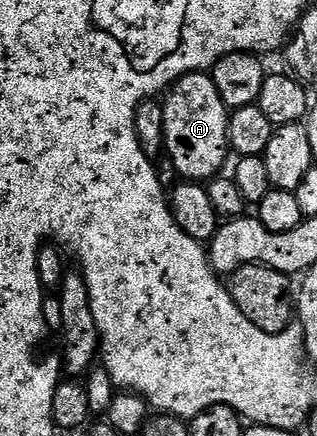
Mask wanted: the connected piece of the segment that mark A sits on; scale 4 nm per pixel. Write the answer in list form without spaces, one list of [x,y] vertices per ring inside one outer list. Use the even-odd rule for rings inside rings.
[[[207,72],[187,73],[167,90],[164,107],[164,147],[166,157],[173,161],[185,182],[207,183],[221,172],[224,160],[230,157],[228,118],[230,110],[224,105],[211,76]]]

